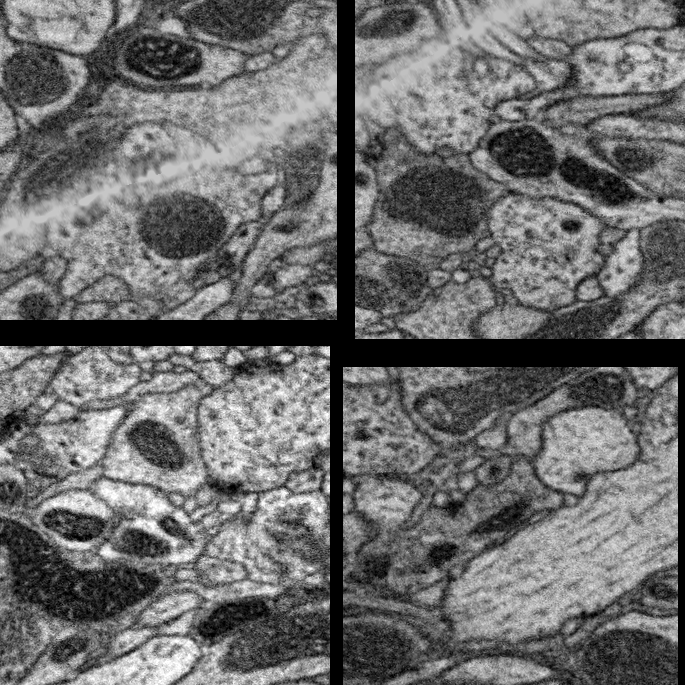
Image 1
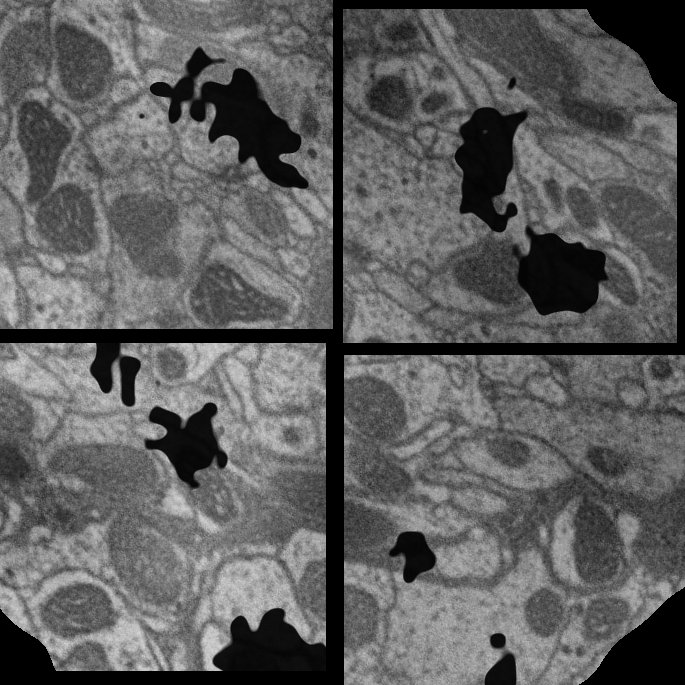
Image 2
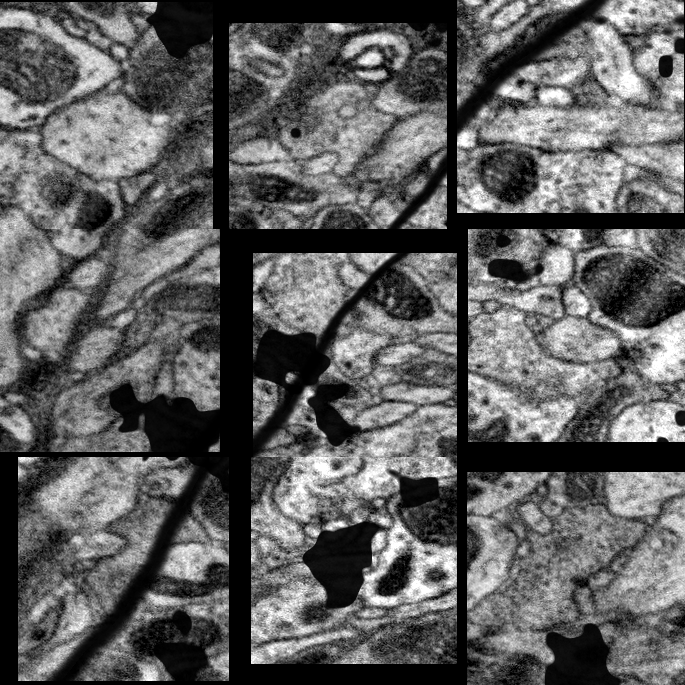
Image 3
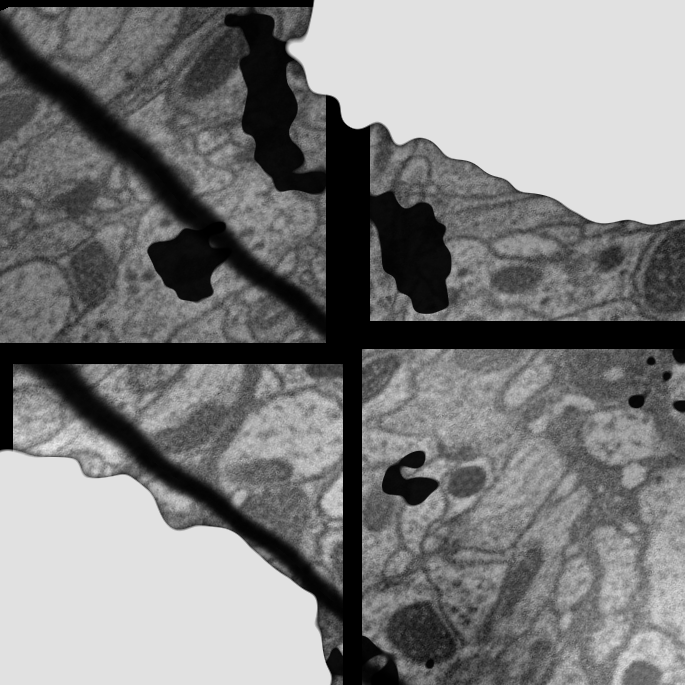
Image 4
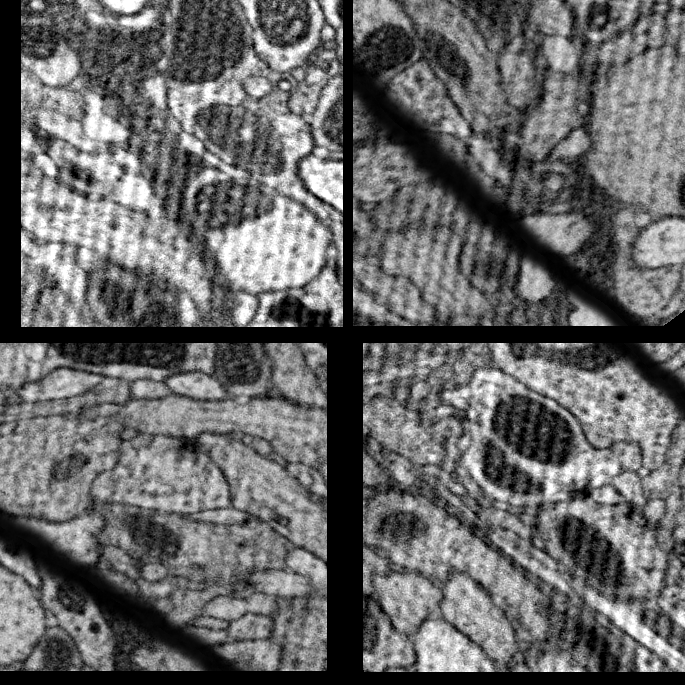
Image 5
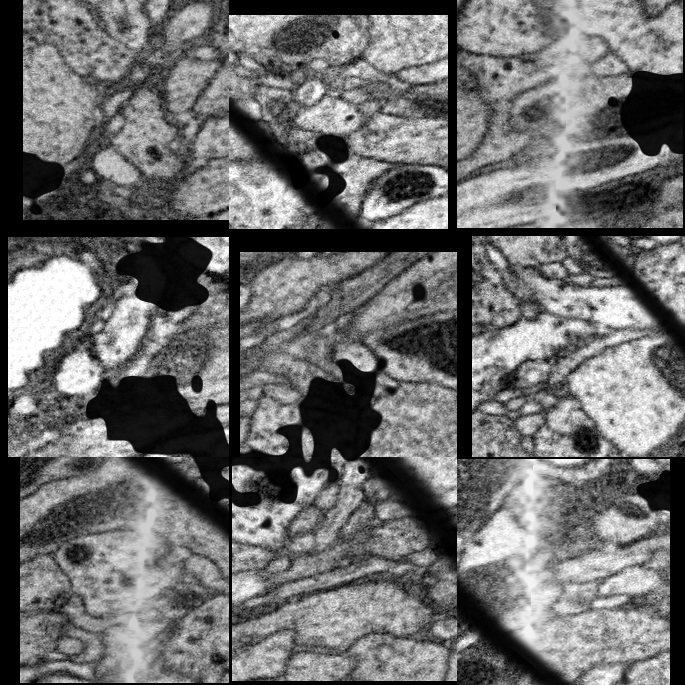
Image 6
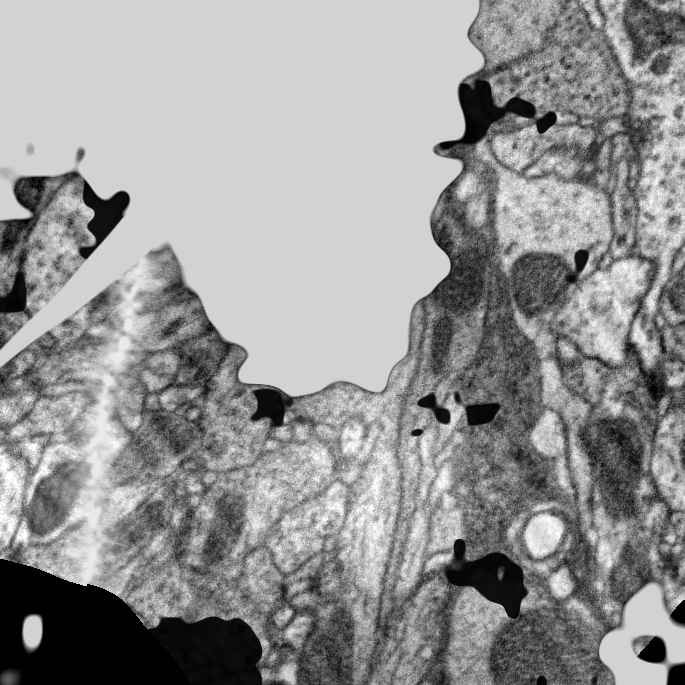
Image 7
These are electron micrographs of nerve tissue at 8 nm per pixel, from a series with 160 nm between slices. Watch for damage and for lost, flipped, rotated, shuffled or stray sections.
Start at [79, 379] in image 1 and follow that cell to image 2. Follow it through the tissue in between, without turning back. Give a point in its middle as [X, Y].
[513, 363]

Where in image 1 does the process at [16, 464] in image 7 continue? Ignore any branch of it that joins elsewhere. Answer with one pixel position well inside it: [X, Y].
[579, 443]

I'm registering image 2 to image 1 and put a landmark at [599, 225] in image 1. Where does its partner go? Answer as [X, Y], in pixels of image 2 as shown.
[70, 111]

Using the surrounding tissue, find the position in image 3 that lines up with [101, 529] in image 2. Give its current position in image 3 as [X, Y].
[259, 76]

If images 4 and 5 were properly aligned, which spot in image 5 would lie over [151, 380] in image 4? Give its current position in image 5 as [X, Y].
[143, 311]

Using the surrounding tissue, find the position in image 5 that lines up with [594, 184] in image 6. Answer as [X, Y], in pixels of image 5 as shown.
[567, 598]

